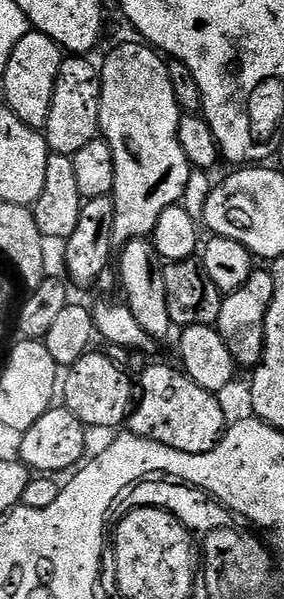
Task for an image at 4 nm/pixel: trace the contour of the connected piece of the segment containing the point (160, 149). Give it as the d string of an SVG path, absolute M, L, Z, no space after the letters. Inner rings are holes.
M144 41L125 42L122 46L117 46L105 58L105 63L100 63L101 71L101 103L99 104L99 131L100 137L105 139L105 143L111 148L111 156L115 164L115 180L113 181L112 200L115 204L115 228L113 229L114 243L124 244L135 240L136 238L149 238L152 235L155 223L159 220L159 216L163 216L163 212L167 212L167 208L178 205L182 201L181 197L185 194L185 189L189 186L189 173L191 167L187 156L183 156L183 148L179 144L179 120L183 113L181 105L177 103L175 96L175 88L171 84L171 76L169 75L169 62L154 47L146 44Z

